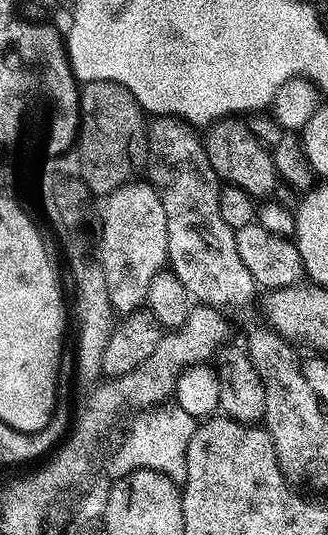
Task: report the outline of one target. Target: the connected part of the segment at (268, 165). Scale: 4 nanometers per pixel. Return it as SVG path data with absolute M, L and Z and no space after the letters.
M225 119L211 126L203 138L210 164L224 185L233 185L246 192L253 199L268 199L278 186L272 150L255 137L249 122L244 119Z

